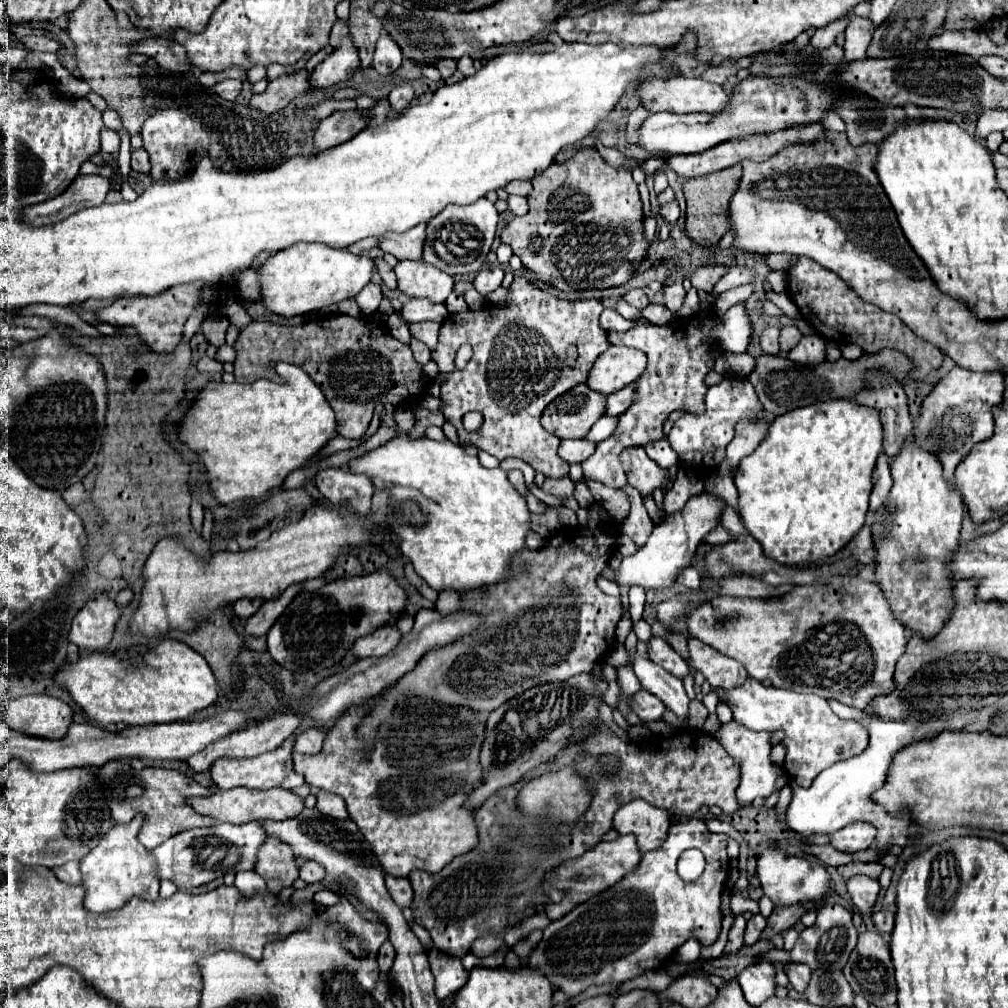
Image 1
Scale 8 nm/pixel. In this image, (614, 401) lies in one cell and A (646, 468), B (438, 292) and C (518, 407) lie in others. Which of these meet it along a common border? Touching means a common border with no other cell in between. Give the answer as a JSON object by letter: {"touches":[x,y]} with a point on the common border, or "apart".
{"A":"apart","B":"apart","C":"apart"}

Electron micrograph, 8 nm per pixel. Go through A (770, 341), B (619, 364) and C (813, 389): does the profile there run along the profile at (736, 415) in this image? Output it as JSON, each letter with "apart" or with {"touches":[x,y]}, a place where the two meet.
{"A":"apart","B":"apart","C":{"touches":[756,395]}}

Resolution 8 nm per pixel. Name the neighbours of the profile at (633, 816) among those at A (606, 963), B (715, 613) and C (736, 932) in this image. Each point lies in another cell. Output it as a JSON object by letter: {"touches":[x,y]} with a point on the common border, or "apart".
{"A":{"touches":[661,844]},"B":"apart","C":"apart"}

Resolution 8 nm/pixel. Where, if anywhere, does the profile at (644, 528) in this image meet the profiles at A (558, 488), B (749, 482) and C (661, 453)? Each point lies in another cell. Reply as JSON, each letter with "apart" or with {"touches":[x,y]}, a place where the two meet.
{"A":"apart","B":"apart","C":"apart"}

